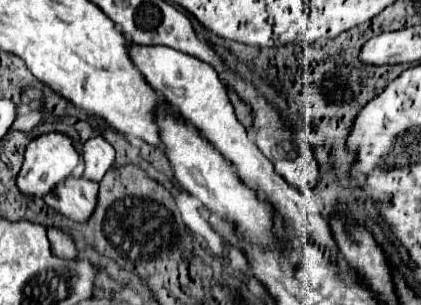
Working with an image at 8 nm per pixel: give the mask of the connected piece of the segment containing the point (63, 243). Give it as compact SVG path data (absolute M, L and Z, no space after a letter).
M50 226L48 228L48 240L50 240L50 246L52 246L56 256L60 256L60 258L74 258L76 256L74 240L68 234L64 234L60 228Z

